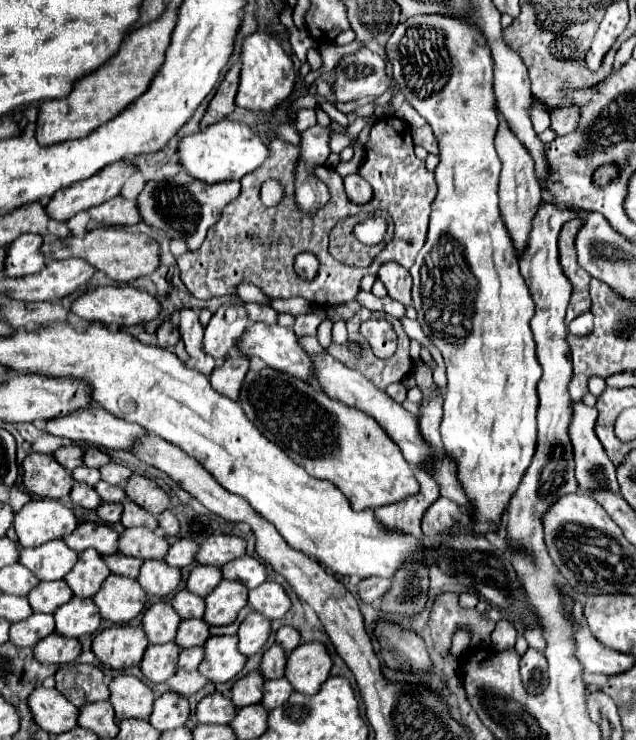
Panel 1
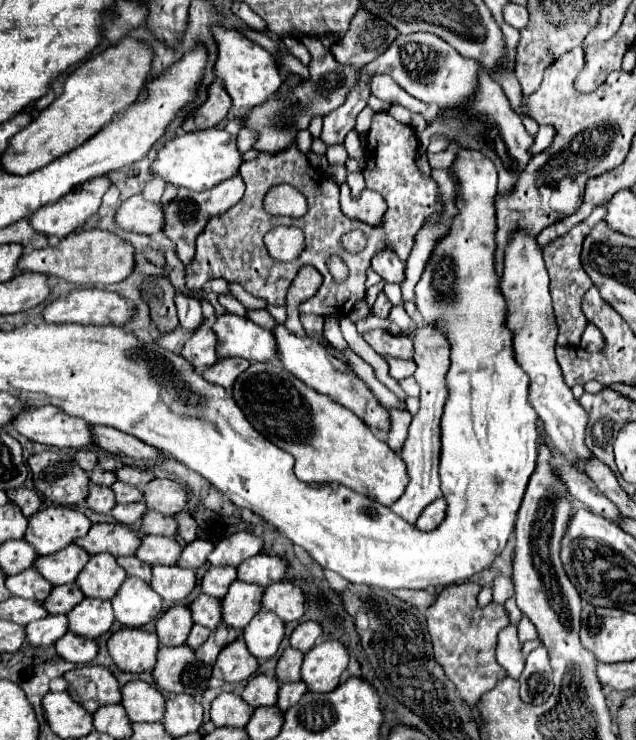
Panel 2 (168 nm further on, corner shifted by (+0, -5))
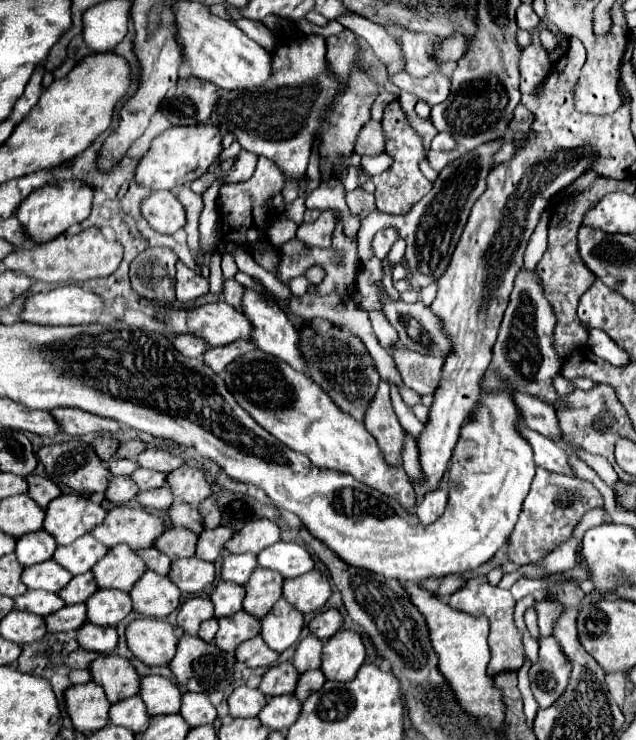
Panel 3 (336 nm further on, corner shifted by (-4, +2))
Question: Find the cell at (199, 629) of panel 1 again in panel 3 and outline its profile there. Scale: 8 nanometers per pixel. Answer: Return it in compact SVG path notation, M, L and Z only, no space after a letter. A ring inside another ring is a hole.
M208 619L200 625L200 631L198 631L198 637L202 637L204 641L212 641L214 635L218 631L218 619Z

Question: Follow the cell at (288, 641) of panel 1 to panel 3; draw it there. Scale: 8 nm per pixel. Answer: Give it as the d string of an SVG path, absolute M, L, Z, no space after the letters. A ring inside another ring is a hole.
M328 609L318 613L310 623L308 629L312 635L320 637L322 641L328 641L334 633L338 633L342 627L342 615L338 609Z

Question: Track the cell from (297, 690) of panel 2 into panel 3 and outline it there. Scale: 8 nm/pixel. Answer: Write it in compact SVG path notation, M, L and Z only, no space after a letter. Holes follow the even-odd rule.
M320 669L302 673L300 675L300 685L296 687L296 697L300 697L300 701L308 699L308 695L318 691L324 685L324 681L326 681L326 677L324 677L324 673Z

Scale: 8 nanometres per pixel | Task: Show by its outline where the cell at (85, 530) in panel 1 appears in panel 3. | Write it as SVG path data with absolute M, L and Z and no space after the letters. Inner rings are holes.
M126 505L114 507L104 519L104 525L98 525L92 535L106 547L128 543L132 549L138 551L152 547L166 529L168 527L162 517L148 513L140 505Z

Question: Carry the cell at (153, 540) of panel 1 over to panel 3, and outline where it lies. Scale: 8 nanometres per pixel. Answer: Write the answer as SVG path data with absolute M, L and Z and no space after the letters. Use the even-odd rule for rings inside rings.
M170 527L164 535L158 537L156 549L160 549L170 559L192 557L196 553L196 543L198 543L198 535L192 529Z

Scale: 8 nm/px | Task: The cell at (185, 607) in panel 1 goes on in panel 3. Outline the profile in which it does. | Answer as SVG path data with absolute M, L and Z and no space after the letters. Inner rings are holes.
M220 581L216 585L216 589L210 595L214 609L216 609L216 619L224 617L224 615L232 615L236 611L242 609L242 601L244 601L244 587L236 585L236 583L228 583L228 581Z

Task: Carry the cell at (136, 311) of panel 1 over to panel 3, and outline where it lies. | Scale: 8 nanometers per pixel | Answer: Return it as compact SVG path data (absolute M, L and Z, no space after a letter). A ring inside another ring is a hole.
M74 285L56 287L48 293L34 293L24 301L24 309L20 311L20 321L34 323L34 325L84 325L84 323L96 323L102 313L100 297L96 297L92 291L84 291Z

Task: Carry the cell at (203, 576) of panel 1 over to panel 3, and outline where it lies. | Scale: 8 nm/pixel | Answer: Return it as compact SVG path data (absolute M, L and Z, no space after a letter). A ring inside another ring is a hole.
M254 553L228 555L222 561L222 579L244 585L244 581L248 581L248 577L252 575L254 569L256 569L256 555Z

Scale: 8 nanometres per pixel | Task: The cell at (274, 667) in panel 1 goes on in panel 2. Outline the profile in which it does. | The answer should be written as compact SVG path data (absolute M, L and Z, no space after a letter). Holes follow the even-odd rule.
M286 648L276 664L276 678L284 682L298 682L300 680L300 664L302 664L302 652L296 652L296 648Z

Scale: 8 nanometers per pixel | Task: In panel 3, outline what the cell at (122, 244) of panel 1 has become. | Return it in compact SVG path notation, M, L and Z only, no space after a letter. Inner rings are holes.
M92 227L76 235L60 235L32 249L12 251L8 257L4 257L2 263L6 269L28 275L36 281L66 283L66 281L86 281L94 277L106 277L108 273L116 271L120 261L122 261L122 245L118 241L108 241L100 229Z

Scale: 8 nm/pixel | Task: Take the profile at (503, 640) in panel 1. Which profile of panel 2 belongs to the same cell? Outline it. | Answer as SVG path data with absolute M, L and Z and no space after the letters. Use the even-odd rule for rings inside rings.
M514 624L500 630L498 646L496 646L496 660L516 680L520 678L520 672L524 668L524 656L520 652L520 648L522 648L522 644L520 644L520 640L516 636L516 626Z

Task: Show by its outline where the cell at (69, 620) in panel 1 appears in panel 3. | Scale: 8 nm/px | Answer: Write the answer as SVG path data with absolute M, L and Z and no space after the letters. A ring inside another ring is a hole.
M98 589L88 601L88 621L96 625L118 625L130 611L132 599L118 589Z

